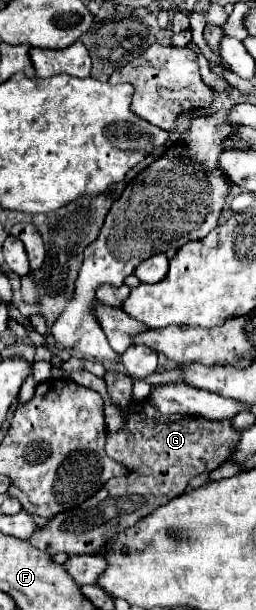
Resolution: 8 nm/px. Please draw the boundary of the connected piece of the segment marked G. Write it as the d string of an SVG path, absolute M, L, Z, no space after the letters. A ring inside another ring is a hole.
M109 371L103 379L107 383L113 405L119 407L123 417L123 427L119 431L107 433L105 449L109 457L123 461L133 473L107 481L103 489L89 501L81 503L81 507L51 517L47 525L37 529L27 539L35 549L47 551L49 555L83 555L101 551L111 537L135 525L139 519L169 503L173 497L183 495L193 477L211 473L213 469L227 463L237 447L239 431L231 425L231 421L209 421L201 417L173 415L165 417L155 413L153 401L133 399L133 379L129 375Z

